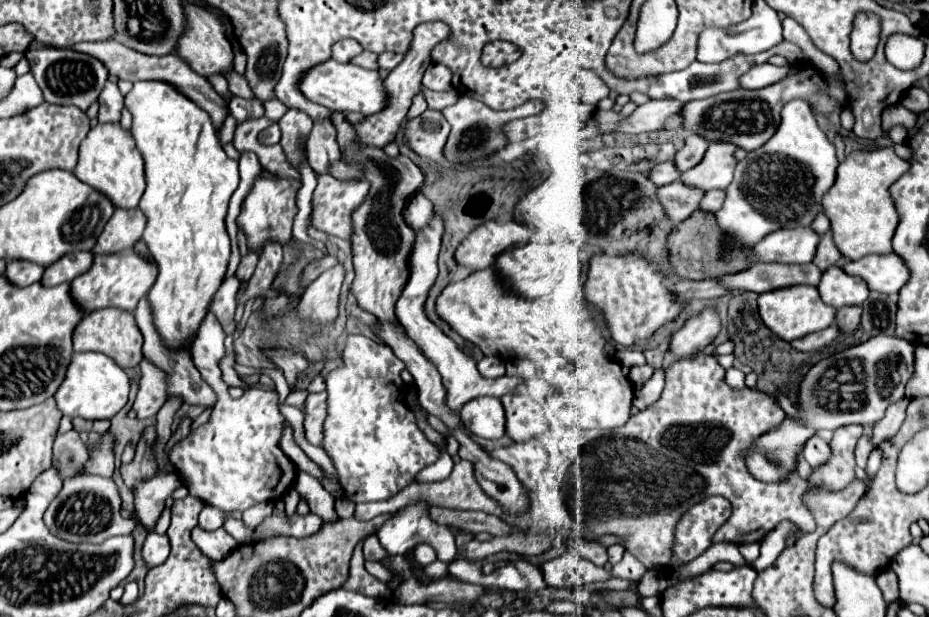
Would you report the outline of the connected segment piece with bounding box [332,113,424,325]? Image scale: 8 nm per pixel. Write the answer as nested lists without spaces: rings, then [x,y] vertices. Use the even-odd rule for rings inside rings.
[[[332,113],[332,121],[338,129],[338,143],[344,151],[344,157],[356,159],[358,163],[364,163],[368,183],[372,185],[370,195],[366,203],[362,203],[356,213],[352,215],[354,221],[354,269],[356,279],[352,285],[352,293],[356,295],[360,307],[368,313],[372,313],[378,321],[400,325],[396,319],[396,299],[400,299],[400,291],[404,291],[404,283],[408,283],[408,259],[412,255],[412,247],[416,241],[414,231],[408,227],[408,223],[402,217],[404,211],[404,199],[418,191],[418,187],[424,183],[424,173],[420,167],[414,165],[410,157],[398,157],[388,159],[388,155],[382,149],[364,147],[360,149],[356,145],[356,133],[352,125],[346,121],[344,113]]]

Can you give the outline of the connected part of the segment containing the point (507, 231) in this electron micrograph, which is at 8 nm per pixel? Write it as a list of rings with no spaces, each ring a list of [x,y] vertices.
[[[488,221],[476,231],[472,231],[456,251],[456,261],[460,265],[468,265],[472,269],[486,269],[496,263],[496,259],[510,249],[526,245],[532,227],[510,221]]]

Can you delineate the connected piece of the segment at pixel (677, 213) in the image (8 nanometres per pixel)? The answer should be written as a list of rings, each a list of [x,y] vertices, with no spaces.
[[[674,181],[670,185],[660,187],[658,197],[660,197],[660,203],[664,205],[666,213],[672,217],[672,221],[680,223],[698,209],[704,193],[696,187],[688,187],[686,183]]]

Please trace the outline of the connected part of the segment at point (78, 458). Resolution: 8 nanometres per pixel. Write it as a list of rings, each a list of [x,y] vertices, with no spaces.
[[[72,429],[68,433],[60,433],[54,441],[54,465],[60,469],[62,477],[72,477],[80,473],[82,465],[88,461],[88,453],[78,433]]]

